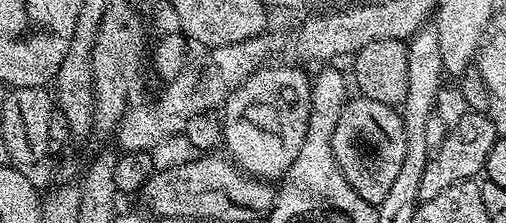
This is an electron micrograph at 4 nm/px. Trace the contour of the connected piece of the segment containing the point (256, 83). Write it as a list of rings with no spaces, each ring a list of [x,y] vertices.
[[[282,63],[256,68],[221,108],[222,143],[230,159],[244,172],[268,182],[282,178],[293,166],[309,126],[312,77],[294,63]]]

